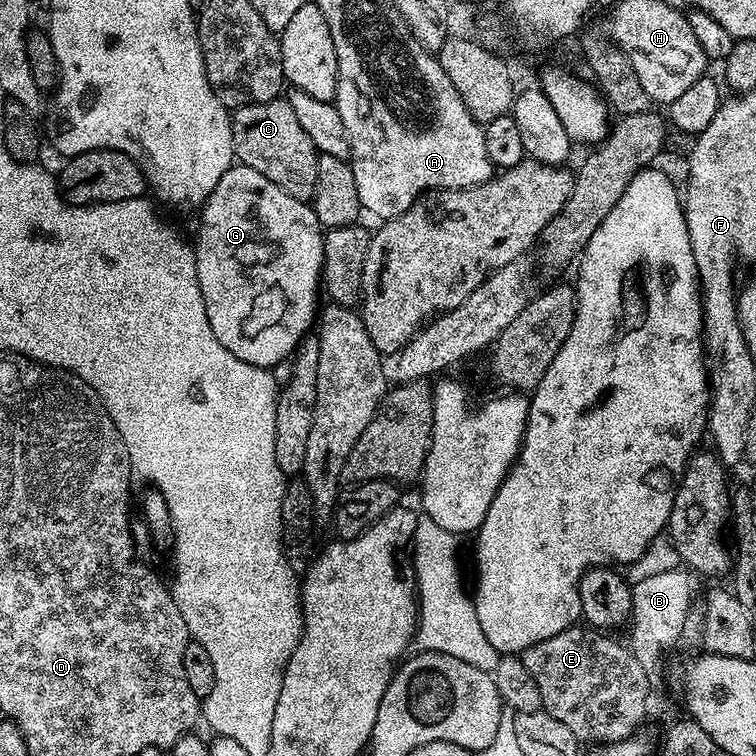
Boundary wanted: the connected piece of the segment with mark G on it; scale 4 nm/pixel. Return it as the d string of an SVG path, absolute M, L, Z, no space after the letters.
M233 163L231 168L218 178L218 186L204 201L200 212L200 229L196 232L194 239L194 251L196 254L196 269L198 270L198 286L202 286L202 298L206 302L206 318L210 318L210 330L214 330L214 338L234 354L234 358L242 358L242 362L252 364L255 368L271 369L276 363L289 359L300 339L309 335L311 326L318 316L318 303L316 304L316 291L319 293L322 288L322 273L324 270L324 232L320 227L318 218L314 214L311 203L299 200L286 194L286 191L264 178L256 170L241 164Z

